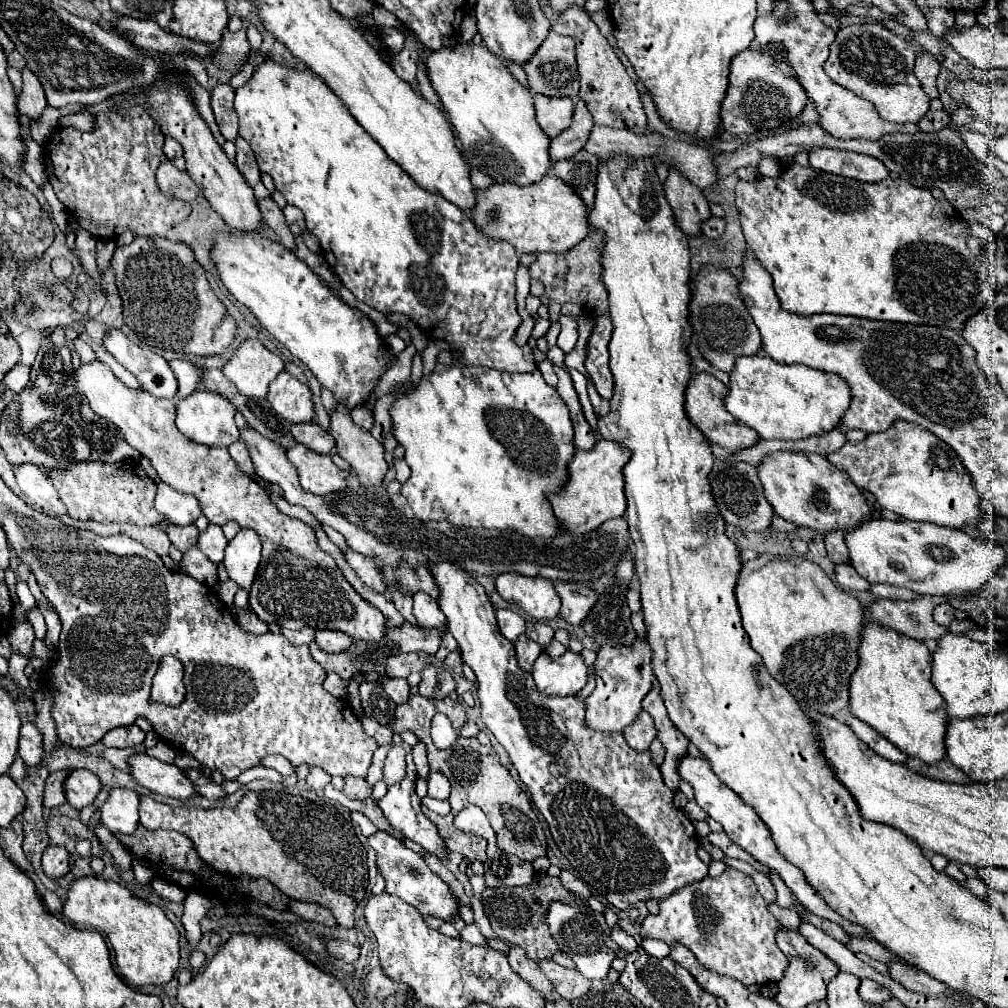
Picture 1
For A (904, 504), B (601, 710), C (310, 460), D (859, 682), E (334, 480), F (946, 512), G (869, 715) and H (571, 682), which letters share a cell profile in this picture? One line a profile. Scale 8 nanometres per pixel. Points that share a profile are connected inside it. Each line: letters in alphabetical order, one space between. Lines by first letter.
A F
B
C E
D G
H

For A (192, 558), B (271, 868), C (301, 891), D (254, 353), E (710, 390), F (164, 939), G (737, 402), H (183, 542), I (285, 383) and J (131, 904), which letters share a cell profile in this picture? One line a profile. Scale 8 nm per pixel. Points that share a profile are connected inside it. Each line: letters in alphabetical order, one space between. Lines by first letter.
A
B C
D
E
F J
G
H
I

